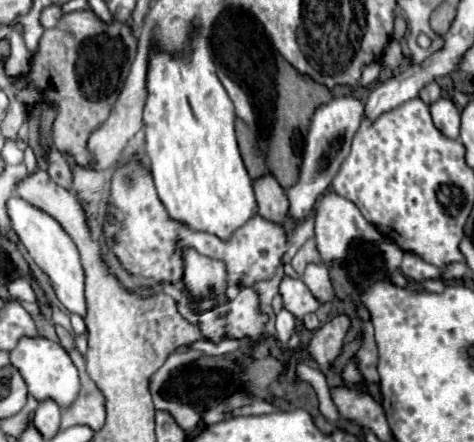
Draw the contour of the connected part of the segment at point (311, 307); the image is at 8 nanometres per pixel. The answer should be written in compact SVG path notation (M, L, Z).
M282 276L278 292L284 300L284 308L288 312L292 312L296 318L302 318L310 312L316 312L320 306L320 302L310 294L310 290L304 286L304 282L300 278Z

